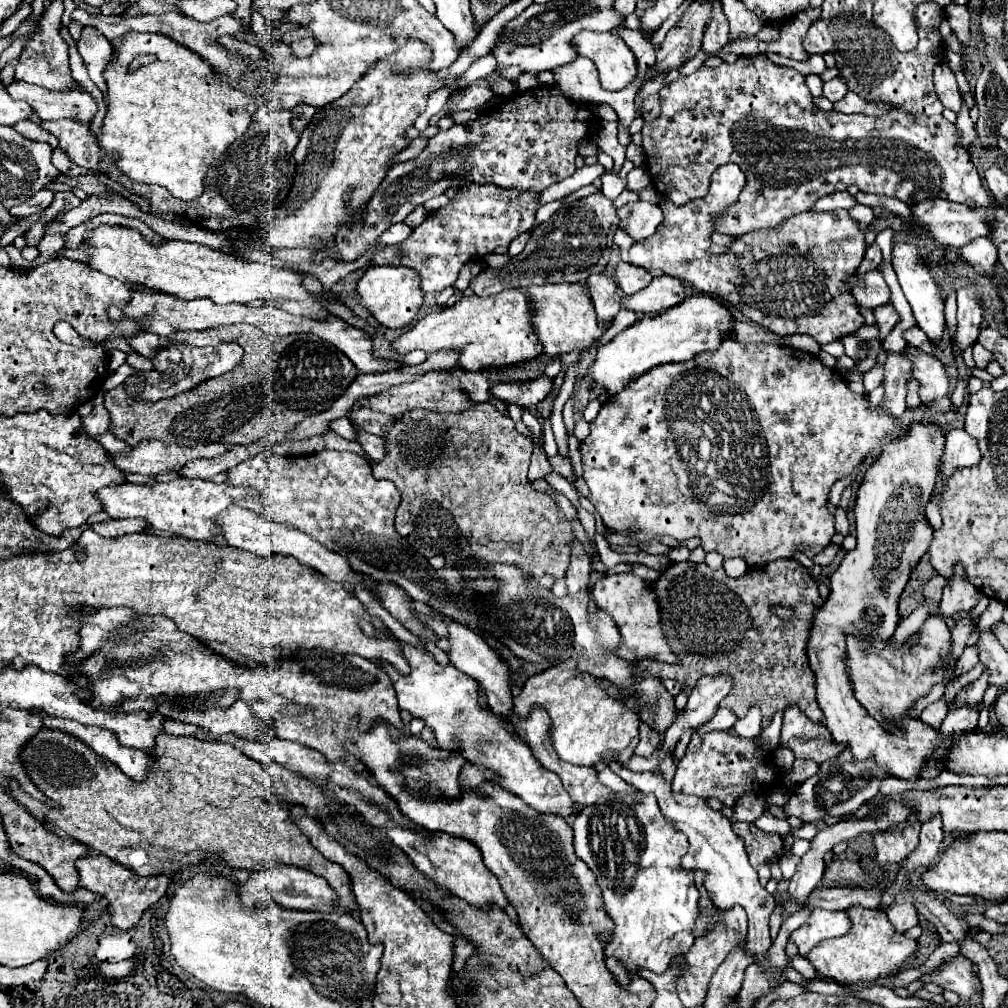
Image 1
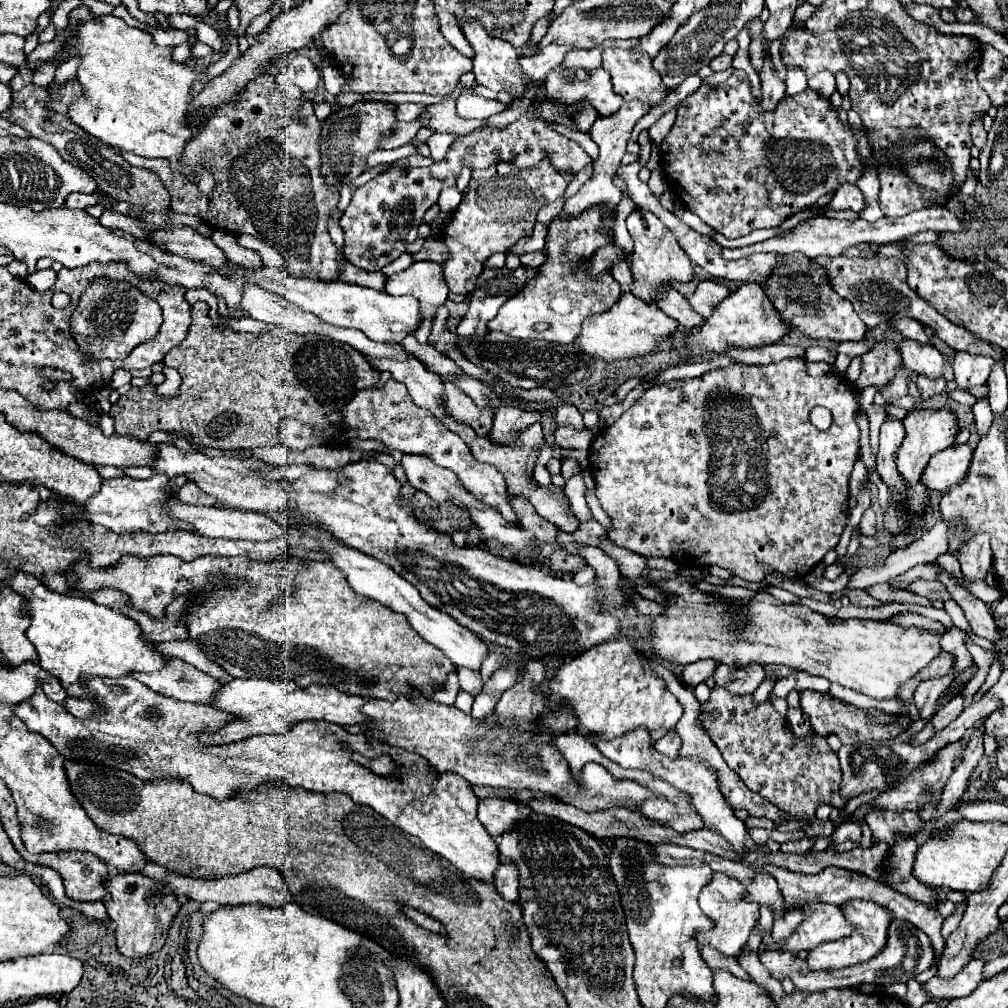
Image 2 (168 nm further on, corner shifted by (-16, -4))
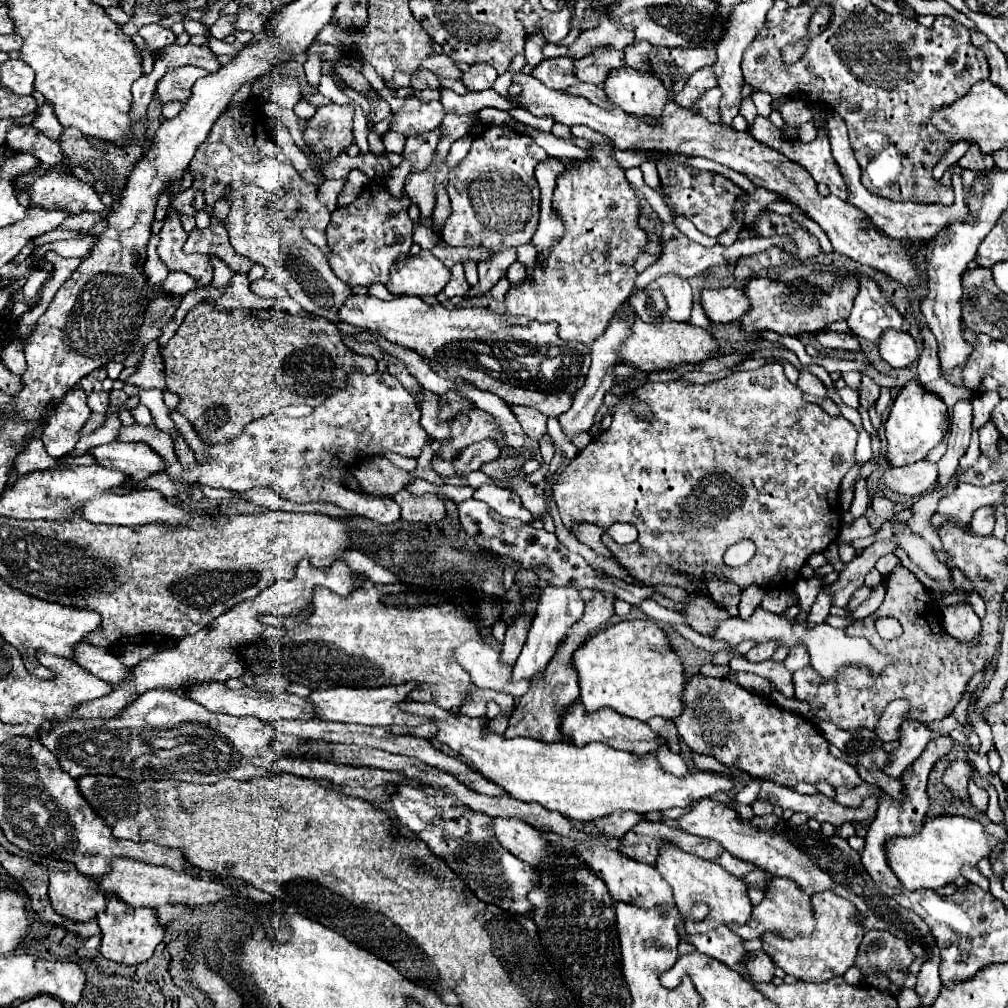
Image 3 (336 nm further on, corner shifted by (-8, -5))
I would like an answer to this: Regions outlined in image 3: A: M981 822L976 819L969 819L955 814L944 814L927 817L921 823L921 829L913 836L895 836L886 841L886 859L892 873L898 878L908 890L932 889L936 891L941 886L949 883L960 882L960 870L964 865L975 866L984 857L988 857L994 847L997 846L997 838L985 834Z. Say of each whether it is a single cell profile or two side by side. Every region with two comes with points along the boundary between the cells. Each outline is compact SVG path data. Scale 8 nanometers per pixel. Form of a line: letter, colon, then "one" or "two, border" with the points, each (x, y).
A: one

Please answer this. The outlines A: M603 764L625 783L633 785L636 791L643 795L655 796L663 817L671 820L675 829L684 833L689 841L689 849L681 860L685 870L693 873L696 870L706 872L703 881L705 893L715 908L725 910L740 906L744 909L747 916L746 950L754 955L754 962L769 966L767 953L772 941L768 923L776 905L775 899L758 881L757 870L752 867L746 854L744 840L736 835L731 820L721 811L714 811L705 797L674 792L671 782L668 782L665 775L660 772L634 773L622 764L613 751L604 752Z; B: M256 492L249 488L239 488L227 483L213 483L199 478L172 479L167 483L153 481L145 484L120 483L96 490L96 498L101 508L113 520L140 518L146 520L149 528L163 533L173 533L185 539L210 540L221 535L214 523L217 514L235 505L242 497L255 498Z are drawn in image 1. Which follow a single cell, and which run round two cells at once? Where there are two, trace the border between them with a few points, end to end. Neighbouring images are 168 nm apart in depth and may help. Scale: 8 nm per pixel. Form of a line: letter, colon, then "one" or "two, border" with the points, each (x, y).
A: one
B: one

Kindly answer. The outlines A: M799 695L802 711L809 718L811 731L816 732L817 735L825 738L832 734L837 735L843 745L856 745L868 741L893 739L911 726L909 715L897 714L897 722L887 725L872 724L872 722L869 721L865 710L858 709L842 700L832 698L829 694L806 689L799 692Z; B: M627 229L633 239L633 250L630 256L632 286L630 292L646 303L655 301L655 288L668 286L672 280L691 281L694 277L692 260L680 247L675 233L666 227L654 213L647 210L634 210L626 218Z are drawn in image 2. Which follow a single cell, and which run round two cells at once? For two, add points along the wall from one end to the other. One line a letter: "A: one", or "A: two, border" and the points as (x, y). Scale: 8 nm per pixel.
A: one
B: one

